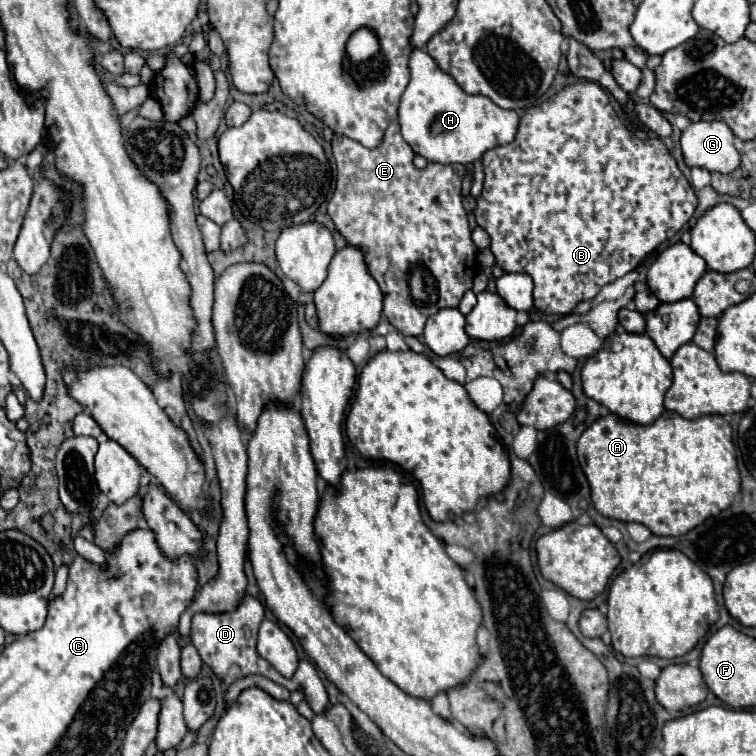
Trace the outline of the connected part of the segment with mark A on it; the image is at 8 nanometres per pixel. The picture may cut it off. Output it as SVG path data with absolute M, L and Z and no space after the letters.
M665 410L653 424L641 426L615 414L595 420L579 438L579 464L591 486L591 500L599 514L621 522L639 522L655 536L681 536L703 520L717 516L731 506L741 488L731 426L723 416L701 416L687 420L677 412Z

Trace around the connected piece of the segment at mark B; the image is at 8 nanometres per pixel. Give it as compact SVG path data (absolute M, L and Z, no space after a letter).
M595 82L569 84L561 92L557 92L553 98L545 100L539 106L529 108L521 116L519 132L517 132L515 140L505 146L497 146L497 148L489 150L483 156L483 166L485 166L485 184L483 184L481 196L477 198L477 208L475 208L477 224L481 228L487 228L487 234L491 236L491 252L495 254L497 264L503 268L503 272L525 272L533 278L535 308L541 312L547 312L547 314L569 314L579 302L593 300L605 284L615 282L617 278L635 270L637 264L647 254L651 254L661 242L665 242L677 230L681 230L681 226L695 214L695 206L697 206L697 196L695 196L691 184L687 182L683 172L677 168L677 162L671 156L671 152L665 148L665 144L659 138L639 140L637 136L633 136L631 130L617 116L605 90Z

